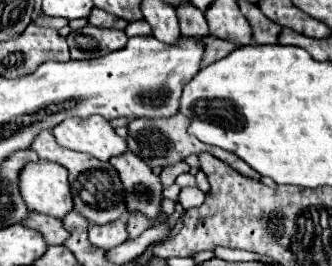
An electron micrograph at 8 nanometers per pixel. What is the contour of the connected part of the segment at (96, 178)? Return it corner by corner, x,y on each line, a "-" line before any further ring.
42,131
34,139
32,149
38,153
38,157
42,161
52,161
52,163
58,163
68,169
68,181
70,181
72,197
74,197
74,209
78,213
82,213
88,221
92,221
96,225
106,225
106,223
120,219
122,215
126,219
128,213
126,213
126,205
124,205
124,189
122,189
116,169
108,161
100,161
88,153
78,153
78,151
60,147
50,131

